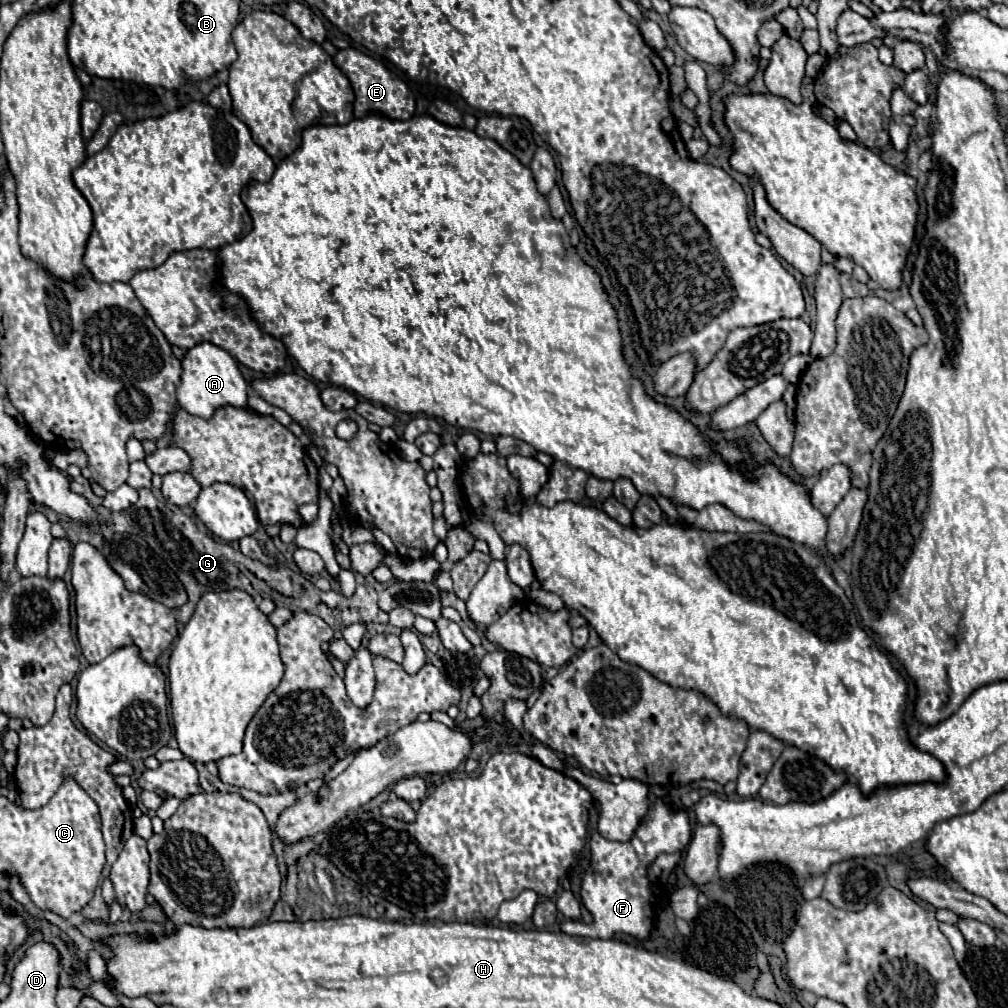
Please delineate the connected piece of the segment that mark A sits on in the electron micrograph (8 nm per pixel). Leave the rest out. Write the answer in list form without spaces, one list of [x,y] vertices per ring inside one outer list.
[[[201,342],[185,352],[185,358],[181,360],[181,384],[175,394],[179,406],[189,414],[209,418],[225,404],[247,406],[247,388],[249,384],[245,382],[235,358],[211,342]]]

